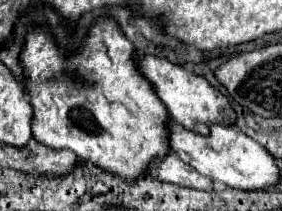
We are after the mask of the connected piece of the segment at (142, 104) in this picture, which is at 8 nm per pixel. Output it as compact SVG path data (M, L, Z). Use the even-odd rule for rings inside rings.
M98 20L74 58L64 58L46 30L30 30L20 54L34 108L32 132L38 142L54 150L68 148L78 158L134 184L150 170L152 160L170 154L170 114L150 80L140 72L134 46L112 20ZM76 70L90 86L72 84L62 72Z

